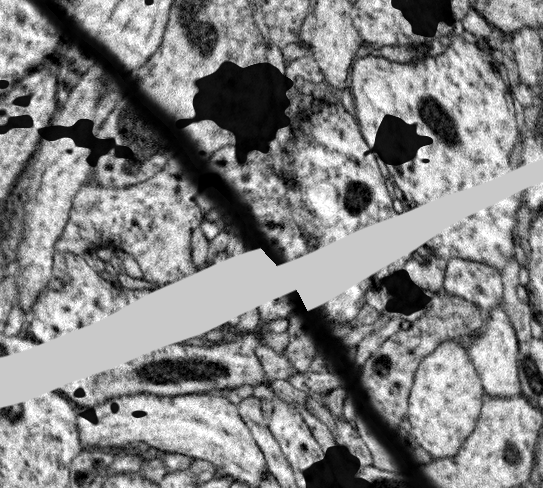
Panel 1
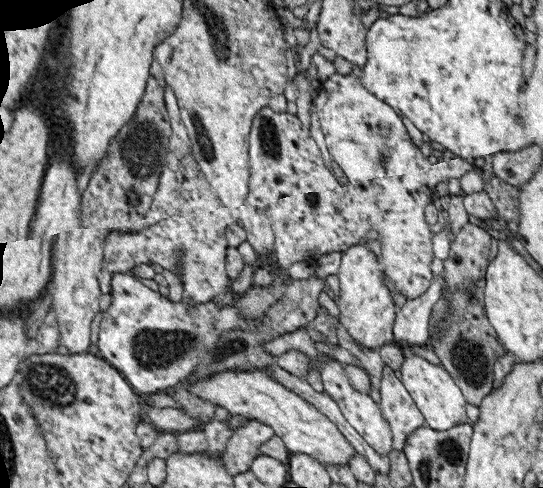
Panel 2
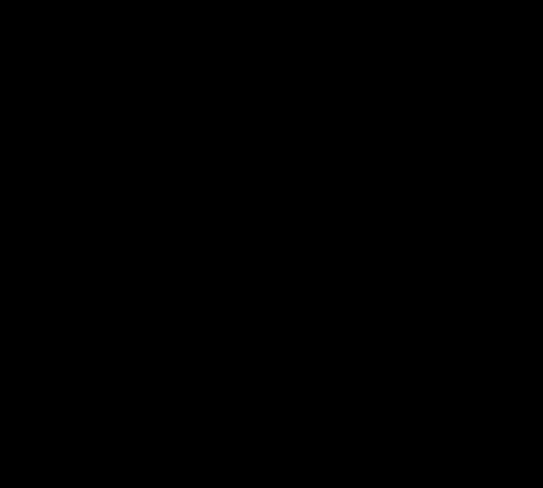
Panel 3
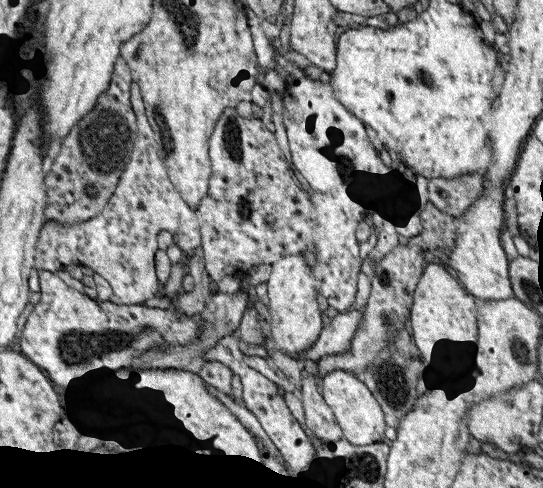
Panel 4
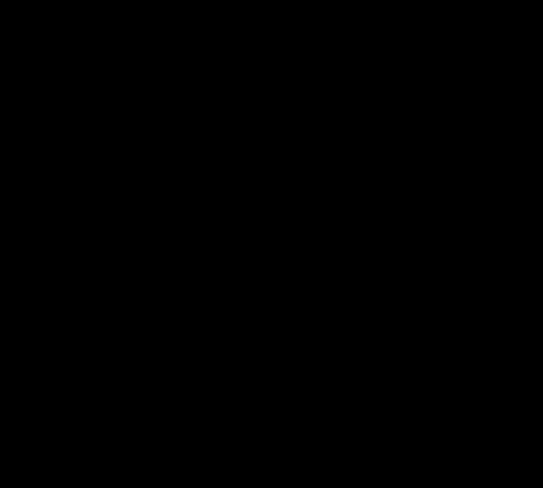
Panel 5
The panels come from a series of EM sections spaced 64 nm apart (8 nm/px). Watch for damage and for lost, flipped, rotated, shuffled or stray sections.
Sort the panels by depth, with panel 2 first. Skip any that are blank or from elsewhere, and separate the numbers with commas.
2, 4, 1

